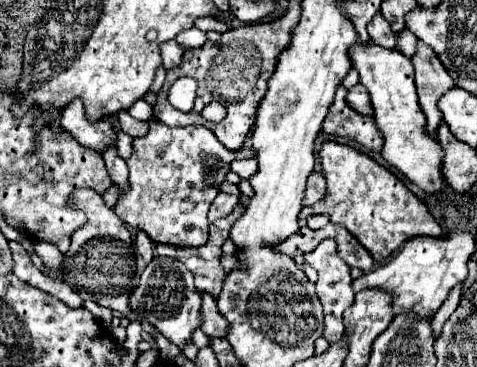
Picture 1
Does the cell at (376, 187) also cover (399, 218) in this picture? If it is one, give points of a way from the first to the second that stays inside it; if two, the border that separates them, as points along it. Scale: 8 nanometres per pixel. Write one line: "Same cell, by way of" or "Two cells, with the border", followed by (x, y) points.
Same cell, by way of (389, 201)

